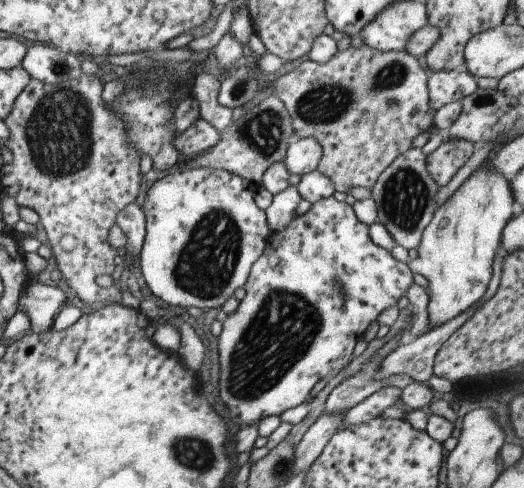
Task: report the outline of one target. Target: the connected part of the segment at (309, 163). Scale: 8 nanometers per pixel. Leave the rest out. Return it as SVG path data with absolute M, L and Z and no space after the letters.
M316 138L295 139L287 147L285 165L288 172L302 177L318 168L322 156L322 146Z

